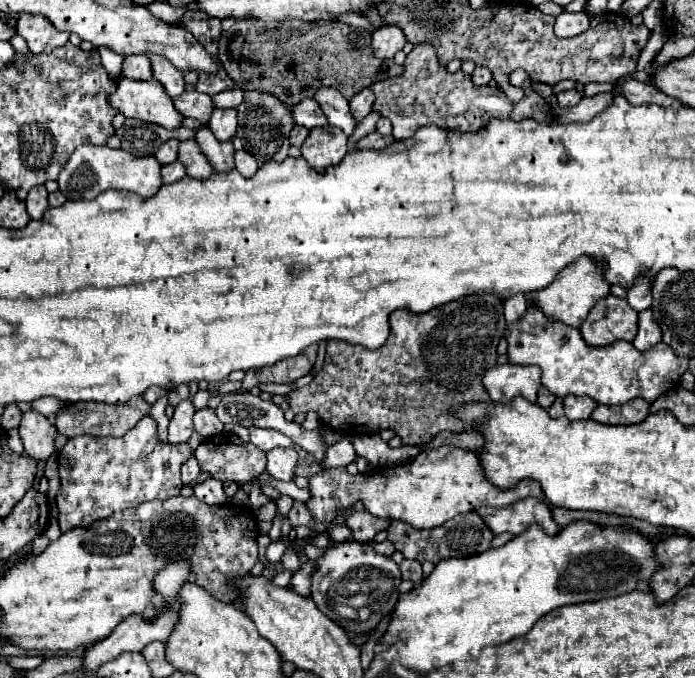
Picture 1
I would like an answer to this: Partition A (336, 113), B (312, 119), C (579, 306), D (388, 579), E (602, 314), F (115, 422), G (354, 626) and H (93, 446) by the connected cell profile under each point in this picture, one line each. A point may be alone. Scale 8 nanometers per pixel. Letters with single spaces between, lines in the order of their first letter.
A
B
C
D G
E
F
H

